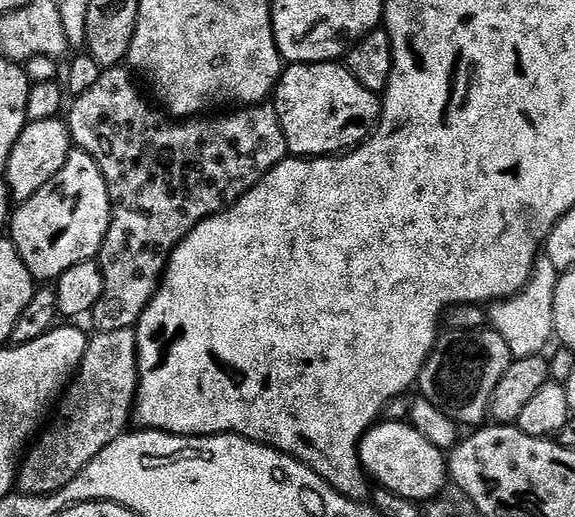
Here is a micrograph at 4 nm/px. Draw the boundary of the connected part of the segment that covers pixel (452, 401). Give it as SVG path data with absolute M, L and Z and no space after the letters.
M488 326L477 330L447 330L435 341L417 381L422 399L433 402L441 414L449 414L460 426L479 426L488 419L493 390L505 378L513 357L505 338Z

